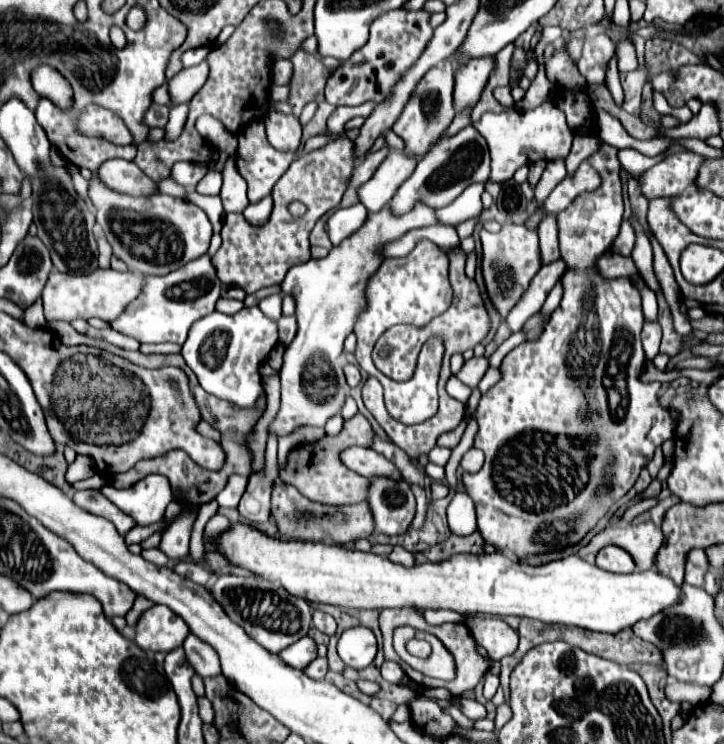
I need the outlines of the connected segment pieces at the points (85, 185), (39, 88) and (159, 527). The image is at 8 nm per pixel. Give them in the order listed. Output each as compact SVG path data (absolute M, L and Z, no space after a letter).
M70 164L72 181L73 181L73 185L76 193L83 199L86 199L86 201L89 201L88 200L89 182L82 177L79 170L80 170L79 167L73 164Z
M41 65L33 73L33 87L35 91L55 103L59 109L73 107L73 87L67 79L63 79L56 69L49 65Z
M173 517L173 519L161 519L161 521L157 521L157 523L151 523L151 525L147 525L147 527L133 527L127 535L125 535L125 543L127 545L131 545L131 543L141 543L143 539L147 539L147 537L151 537L153 533L161 533L161 531L165 531L173 521L175 521L177 517Z

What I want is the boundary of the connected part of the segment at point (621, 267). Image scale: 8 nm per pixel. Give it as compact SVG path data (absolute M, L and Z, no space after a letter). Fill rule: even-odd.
M605 253L601 259L597 259L597 268L603 275L637 275L637 267L631 257L623 257L619 253Z

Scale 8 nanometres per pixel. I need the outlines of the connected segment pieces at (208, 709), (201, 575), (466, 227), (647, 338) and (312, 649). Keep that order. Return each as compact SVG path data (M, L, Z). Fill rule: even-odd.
M197 697L197 705L199 705L199 715L203 719L203 723L213 723L213 707L205 697Z
M179 561L175 567L173 567L175 573L195 581L195 583L201 583L201 585L207 585L207 579L209 579L209 571L197 563L189 563L189 561Z
M473 217L473 219L467 219L467 221L463 221L463 223L459 223L455 229L457 229L457 233L459 233L459 237L461 239L465 239L465 237L469 237L469 235L473 235L473 229L475 229L475 225L479 223L479 217Z
M645 323L643 325L643 333L641 333L641 341L643 341L645 357L653 359L659 353L659 341L661 341L659 323Z
M303 637L297 643L293 643L291 647L283 649L279 653L279 657L295 669L305 669L317 657L317 645L311 637Z

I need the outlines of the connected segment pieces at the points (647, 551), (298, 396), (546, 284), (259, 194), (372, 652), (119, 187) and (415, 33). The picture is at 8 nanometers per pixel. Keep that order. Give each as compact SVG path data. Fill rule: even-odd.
M651 521L639 525L609 525L601 533L597 533L589 545L579 547L577 555L581 559L589 555L597 555L607 545L617 545L631 553L635 565L639 569L653 569L655 553L661 543L661 529L657 529Z
M415 203L415 207L405 215L395 215L389 207L383 207L377 213L369 213L363 227L335 245L327 257L309 259L307 263L295 265L287 271L281 289L297 303L297 335L295 341L287 345L283 355L283 367L279 371L281 409L269 431L281 437L291 433L297 425L323 427L329 417L341 411L349 391L349 385L343 377L343 367L339 363L341 349L347 335L353 333L359 315L363 309L367 309L367 281L385 259L383 247L391 241L397 241L411 229L429 225L439 225L439 219L435 209L425 203Z
M561 259L551 263L551 265L545 265L543 269L539 269L539 273L531 279L531 283L529 283L527 291L523 293L523 297L519 299L519 303L511 309L509 317L505 319L513 331L521 331L525 321L541 309L549 291L553 289L553 285L563 275L563 269L565 269L565 265L563 265Z
M253 121L237 139L237 169L249 185L249 201L257 203L271 195L277 179L293 163L293 153L279 153L267 145L263 121Z
M363 625L345 630L338 640L337 653L347 667L365 669L377 653L375 633Z
M109 159L99 167L99 177L105 185L117 193L133 195L133 197L149 197L159 193L157 183L147 177L133 161L125 159Z
M405 7L393 9L377 17L371 25L371 33L367 43L357 49L327 81L325 97L329 103L337 105L361 105L361 103L383 103L391 97L393 87L401 81L401 77L415 65L415 61L421 57L423 49L433 37L433 27L429 23L431 13L425 9L409 11Z

